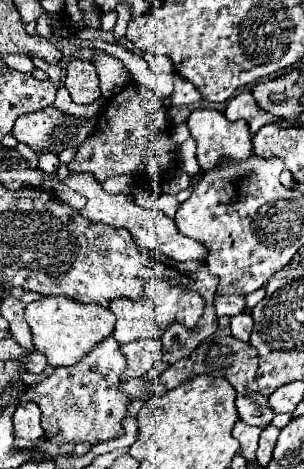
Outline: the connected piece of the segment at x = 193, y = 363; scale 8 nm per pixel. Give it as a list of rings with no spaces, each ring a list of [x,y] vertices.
[[[221,335],[221,337],[213,337],[205,343],[201,343],[189,357],[173,363],[161,377],[149,381],[145,377],[141,379],[129,379],[129,381],[121,381],[121,391],[129,397],[129,401],[147,401],[151,397],[159,397],[163,395],[167,389],[173,389],[181,383],[185,383],[187,379],[195,377],[195,375],[211,375],[211,377],[225,377],[233,389],[237,391],[237,411],[239,411],[239,419],[245,421],[247,425],[257,425],[261,429],[265,429],[271,419],[273,419],[273,411],[267,405],[267,397],[259,393],[257,383],[255,383],[255,369],[257,369],[257,353],[249,343],[243,343],[231,335]]]

